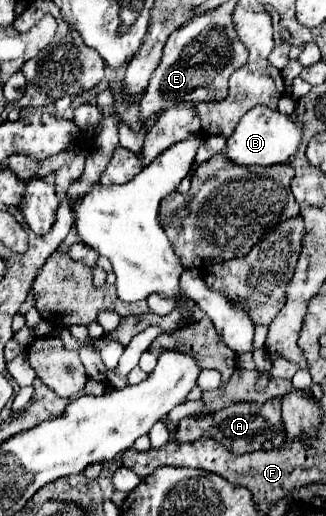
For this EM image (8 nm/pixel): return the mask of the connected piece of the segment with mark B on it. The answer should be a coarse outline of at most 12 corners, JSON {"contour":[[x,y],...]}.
{"contour":[[254,106],[226,140],[236,166],[286,164],[302,128]]}

